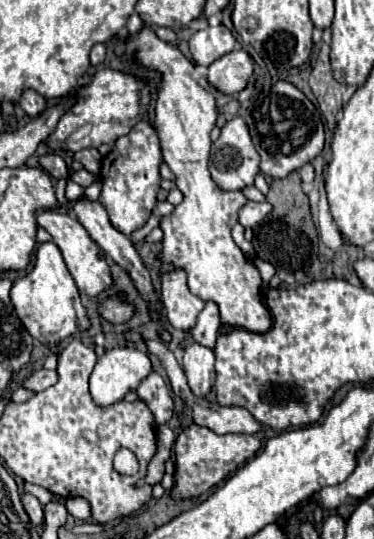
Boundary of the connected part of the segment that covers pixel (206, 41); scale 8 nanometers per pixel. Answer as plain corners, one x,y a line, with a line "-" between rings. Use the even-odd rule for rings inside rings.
209,26
205,30
199,30
191,36
189,48
193,54
193,60
201,66
209,66
223,54
235,48
235,36
231,34
229,28
221,26

